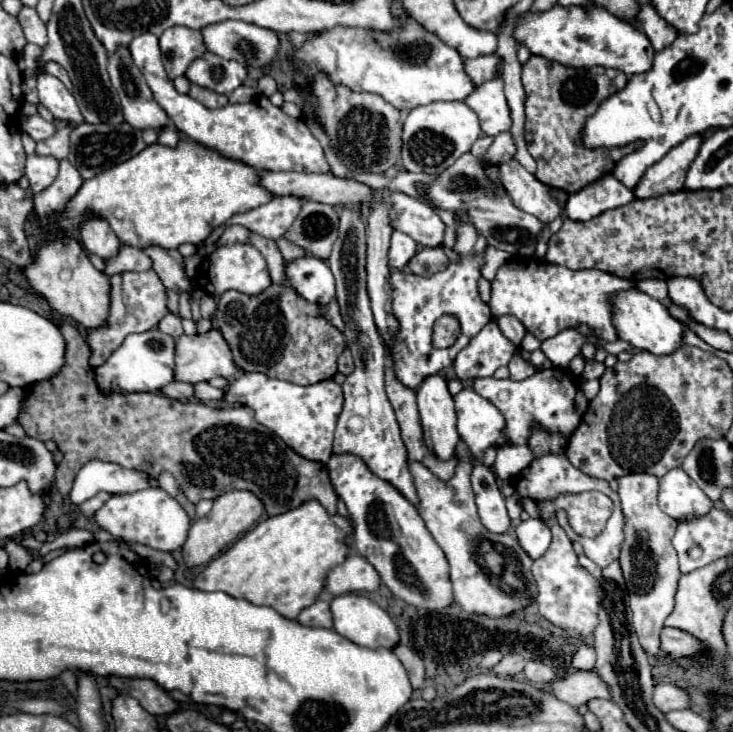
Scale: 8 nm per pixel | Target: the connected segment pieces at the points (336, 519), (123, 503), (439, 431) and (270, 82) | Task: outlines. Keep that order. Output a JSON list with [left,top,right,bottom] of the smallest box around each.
[[193,501,349,619],[93,489,191,551],[417,375,459,459],[256,75,278,97]]

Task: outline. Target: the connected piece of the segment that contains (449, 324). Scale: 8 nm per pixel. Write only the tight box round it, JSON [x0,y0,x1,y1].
[433,315,461,339]

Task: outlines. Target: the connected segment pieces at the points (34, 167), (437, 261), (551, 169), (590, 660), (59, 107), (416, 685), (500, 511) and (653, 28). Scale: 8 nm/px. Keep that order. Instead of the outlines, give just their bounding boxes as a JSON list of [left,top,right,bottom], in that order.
[[25,153,59,193],[407,247,447,275],[521,55,627,195],[573,645,595,669],[37,71,83,125],[393,645,425,689],[471,465,511,533],[637,5,677,51]]

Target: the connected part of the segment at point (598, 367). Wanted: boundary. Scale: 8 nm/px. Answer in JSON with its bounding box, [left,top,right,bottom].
[583,359,605,379]

